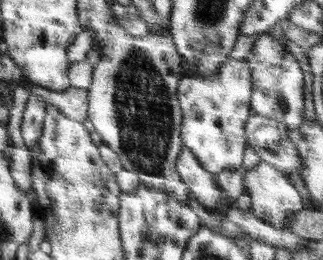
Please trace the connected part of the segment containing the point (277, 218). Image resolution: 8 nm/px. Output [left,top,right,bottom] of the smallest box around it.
[244,161,304,230]

